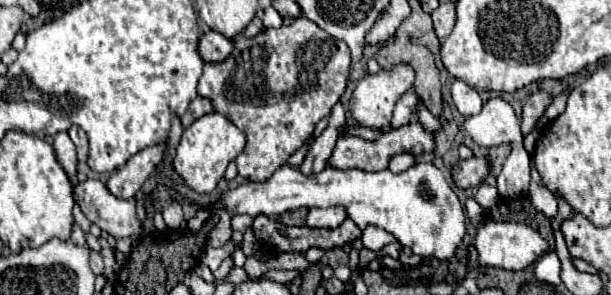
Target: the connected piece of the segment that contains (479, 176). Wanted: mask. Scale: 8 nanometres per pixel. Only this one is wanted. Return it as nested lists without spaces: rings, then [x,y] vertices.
[[[470,157],[466,161],[456,163],[452,169],[454,183],[460,189],[478,187],[488,177],[488,173],[490,173],[490,163],[486,157]]]

